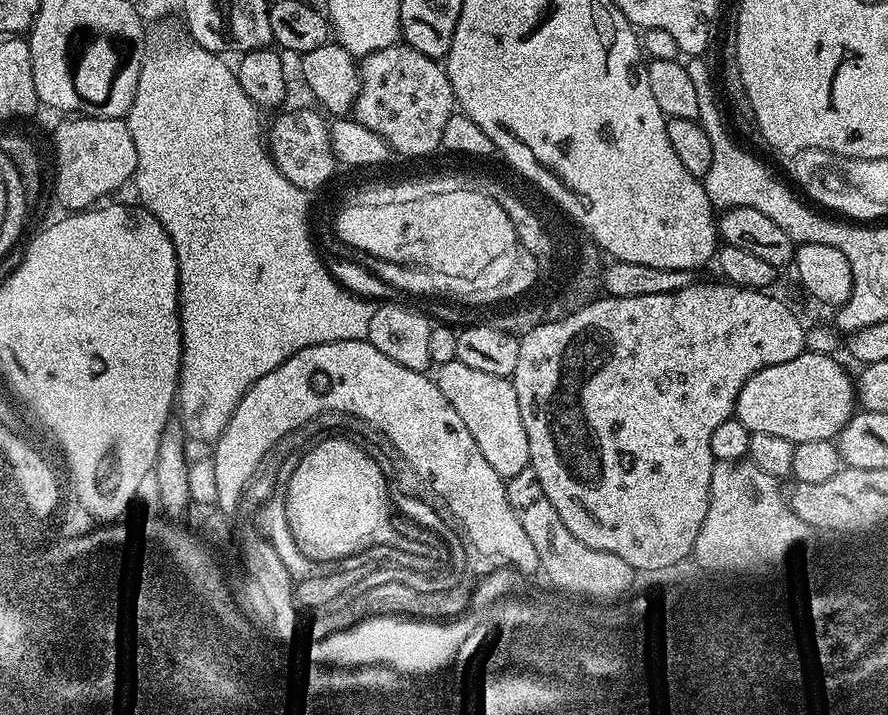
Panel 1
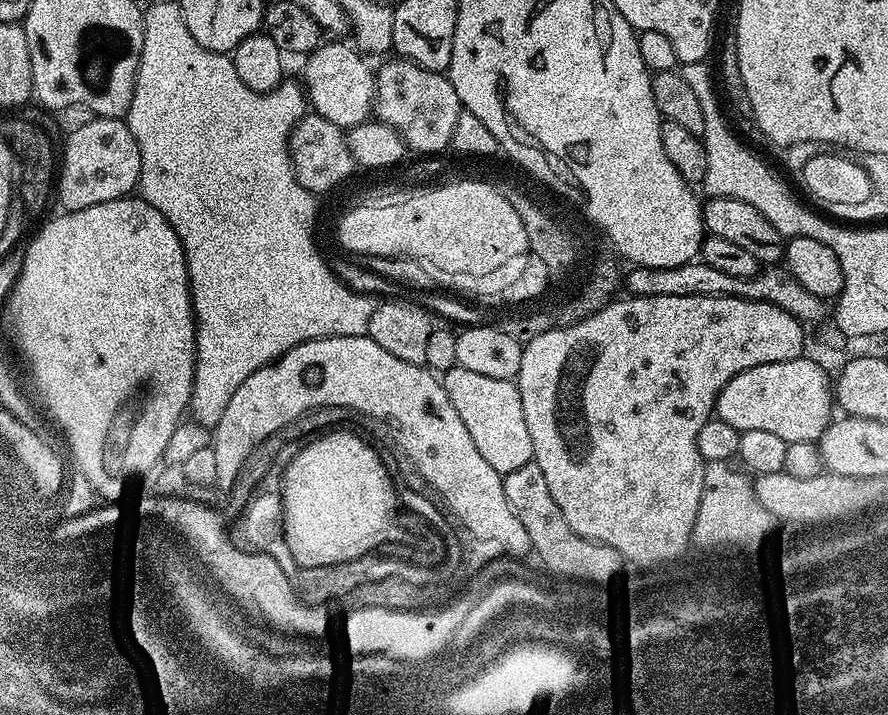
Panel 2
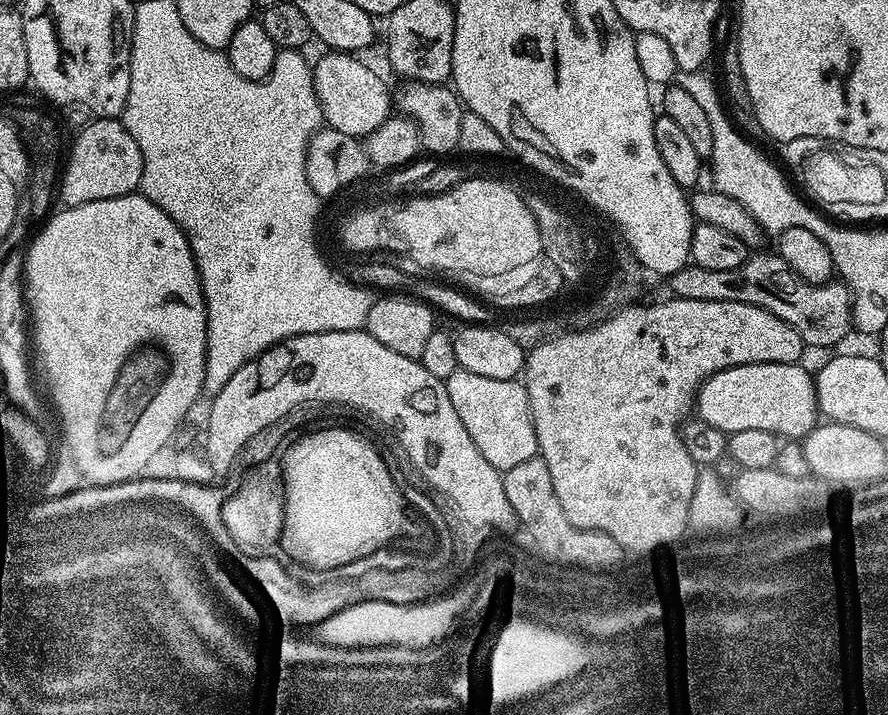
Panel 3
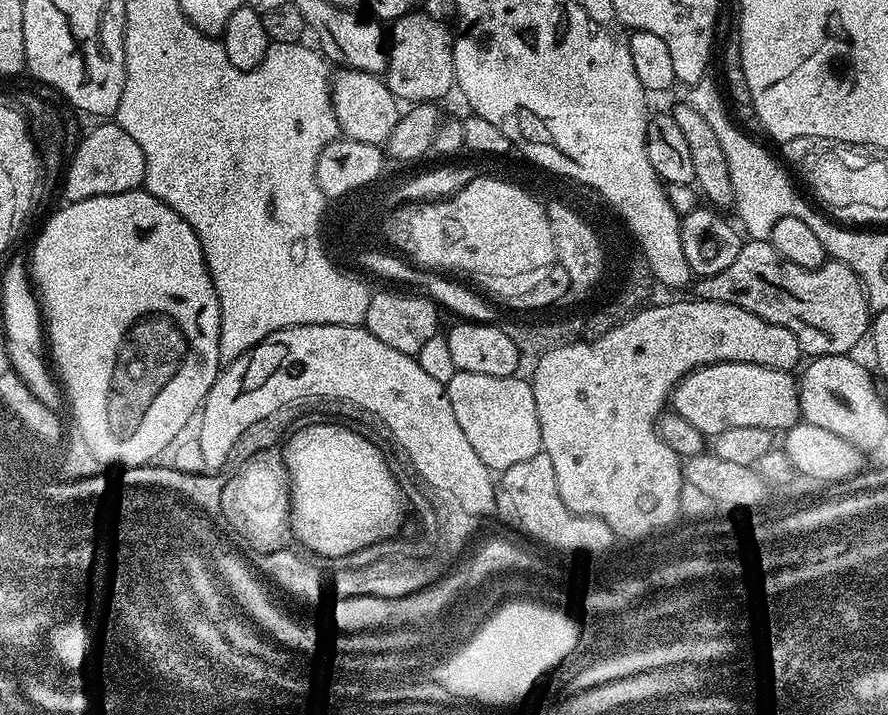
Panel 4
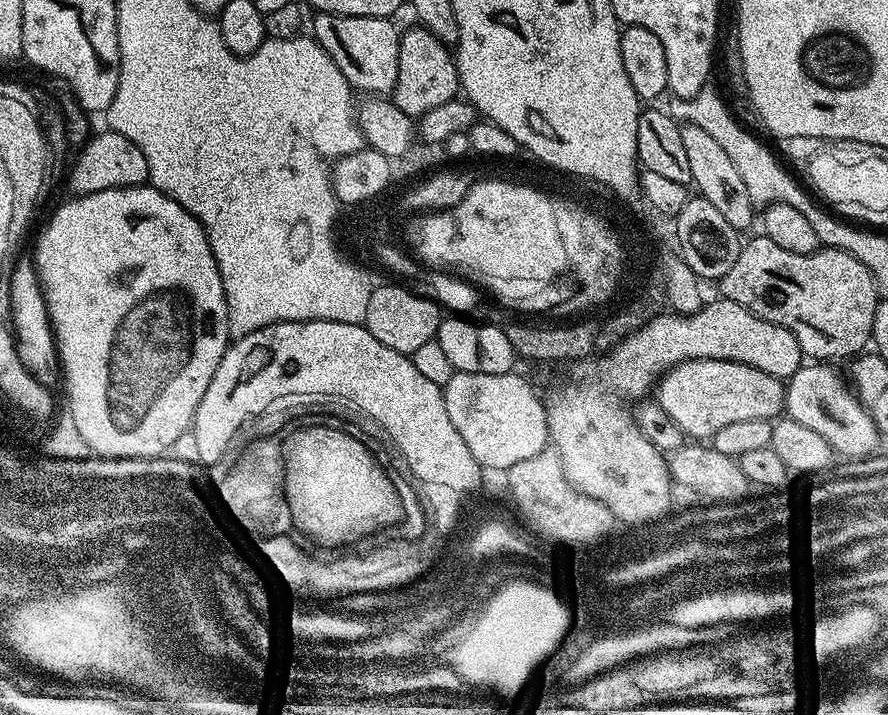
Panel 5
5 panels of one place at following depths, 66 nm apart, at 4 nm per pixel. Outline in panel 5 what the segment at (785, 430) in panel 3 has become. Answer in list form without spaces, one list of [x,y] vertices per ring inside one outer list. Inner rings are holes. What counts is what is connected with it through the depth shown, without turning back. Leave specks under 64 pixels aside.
[[[684,360],[661,375],[654,400],[670,414],[685,437],[704,442],[730,422],[750,422],[750,418],[775,421],[785,411],[785,387],[785,381],[777,376],[738,362]]]

